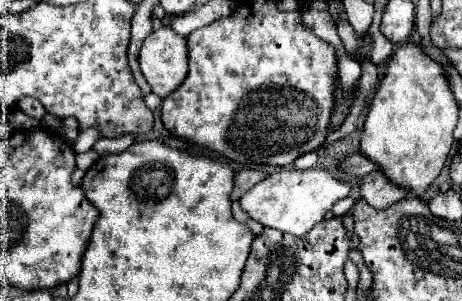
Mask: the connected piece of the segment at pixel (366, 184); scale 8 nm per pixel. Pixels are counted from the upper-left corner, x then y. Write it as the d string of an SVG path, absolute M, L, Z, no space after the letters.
M368 173L366 177L360 177L360 197L368 201L374 209L386 209L388 205L404 199L408 195L406 189L400 189L386 181L384 173Z

